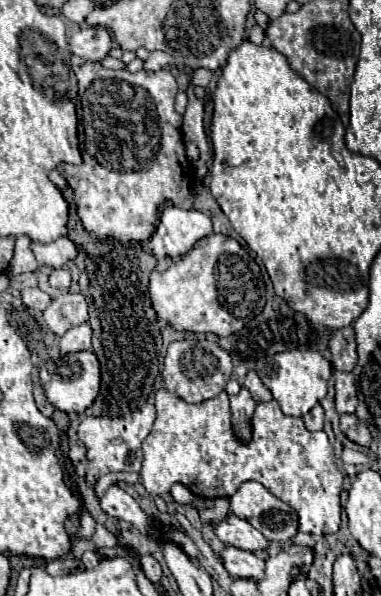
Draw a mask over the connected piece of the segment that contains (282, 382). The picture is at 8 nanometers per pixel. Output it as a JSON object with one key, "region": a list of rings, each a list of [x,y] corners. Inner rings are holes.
{"region":[[[289,350],[263,358],[257,362],[255,372],[263,384],[271,390],[273,398],[279,402],[283,414],[303,416],[327,394],[327,382],[331,378],[331,364],[317,350]]]}

